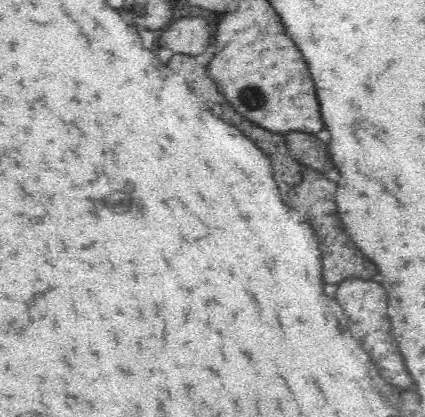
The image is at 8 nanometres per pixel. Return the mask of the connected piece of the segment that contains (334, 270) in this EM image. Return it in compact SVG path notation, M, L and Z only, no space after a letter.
M334 240L334 242L344 242L344 244L320 244L322 250L322 260L324 260L324 280L328 284L338 284L344 278L372 278L378 274L376 266L356 248L352 246L352 240Z

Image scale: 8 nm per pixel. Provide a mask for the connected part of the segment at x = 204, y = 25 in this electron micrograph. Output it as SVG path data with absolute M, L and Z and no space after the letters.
M198 16L180 18L172 26L168 26L168 30L160 36L158 44L170 48L176 54L204 54L210 46L208 22Z

